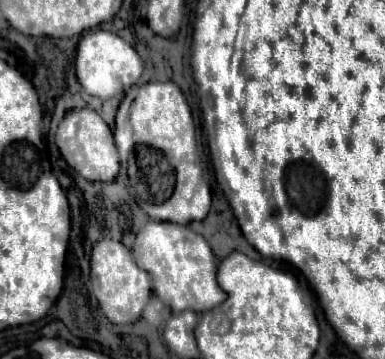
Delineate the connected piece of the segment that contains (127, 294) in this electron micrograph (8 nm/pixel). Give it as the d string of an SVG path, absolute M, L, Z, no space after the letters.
M103 238L93 246L91 254L91 286L93 294L99 300L101 312L107 316L111 324L133 324L141 318L143 308L151 298L151 278L145 270L141 270L131 256L131 250L121 242Z

